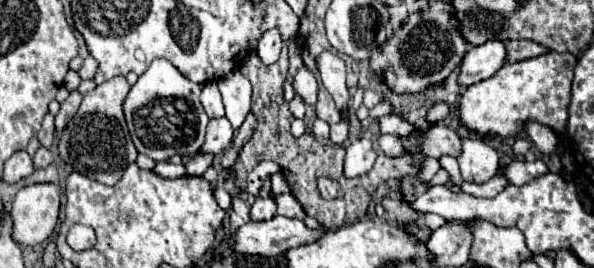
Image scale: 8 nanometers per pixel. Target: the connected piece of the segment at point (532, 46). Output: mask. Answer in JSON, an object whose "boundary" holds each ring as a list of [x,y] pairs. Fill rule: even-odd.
{"boundary":[[[508,40],[506,50],[508,50],[508,62],[520,62],[548,52],[546,46],[532,40]]]}

